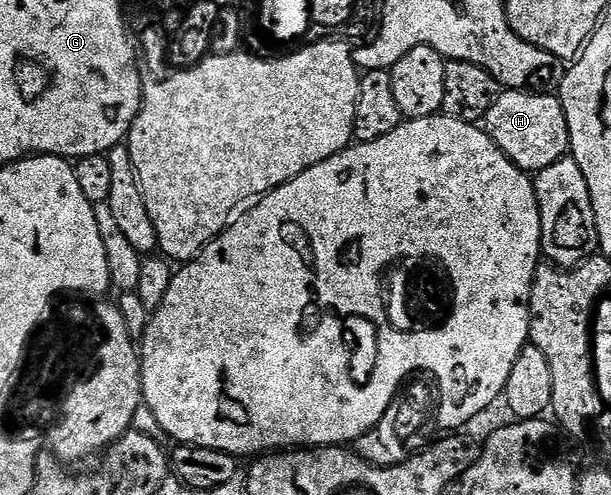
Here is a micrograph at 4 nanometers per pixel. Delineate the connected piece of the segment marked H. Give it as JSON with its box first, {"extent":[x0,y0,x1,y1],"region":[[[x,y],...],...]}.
{"extent":[483,89,570,174],"region":[[[508,89],[490,107],[484,117],[483,128],[494,143],[526,174],[540,173],[550,163],[558,163],[570,149],[570,131],[566,111],[559,96],[548,93],[528,93],[524,89]]]}

